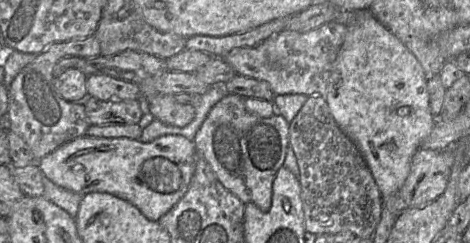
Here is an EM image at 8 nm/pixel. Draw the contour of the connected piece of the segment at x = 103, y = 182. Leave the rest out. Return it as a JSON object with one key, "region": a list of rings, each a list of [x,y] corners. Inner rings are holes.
{"region":[[[164,135],[161,136],[149,143],[142,143],[139,140],[133,140],[129,138],[96,138],[96,137],[89,137],[89,136],[82,136],[76,138],[56,150],[52,153],[48,154],[47,156],[41,158],[38,161],[38,166],[41,172],[53,183],[56,185],[65,188],[67,190],[73,191],[78,193],[82,196],[86,194],[93,193],[93,192],[102,192],[102,193],[109,193],[121,199],[124,199],[135,207],[139,209],[139,211],[149,220],[151,221],[158,221],[163,217],[167,212],[169,212],[179,201],[180,199],[186,194],[189,189],[189,185],[193,174],[195,172],[196,166],[196,158],[197,158],[197,149],[193,141],[188,140],[184,136],[181,135]]]}

